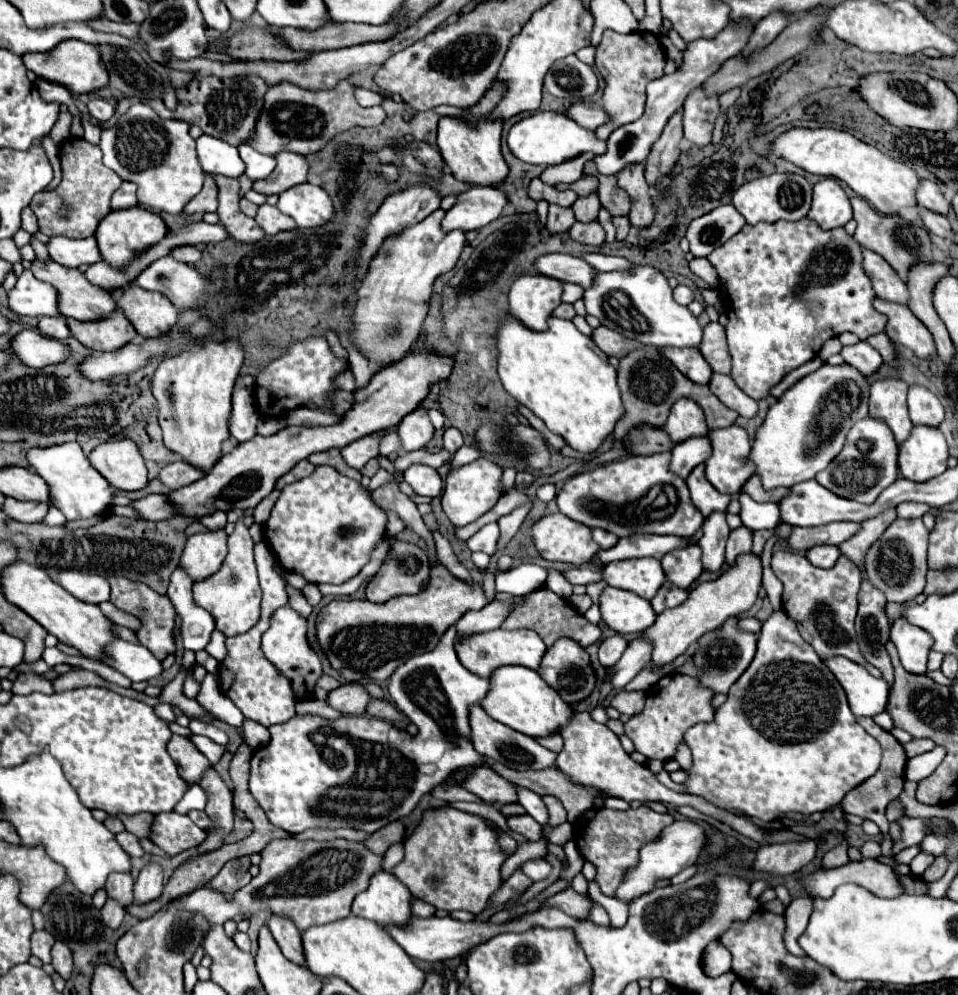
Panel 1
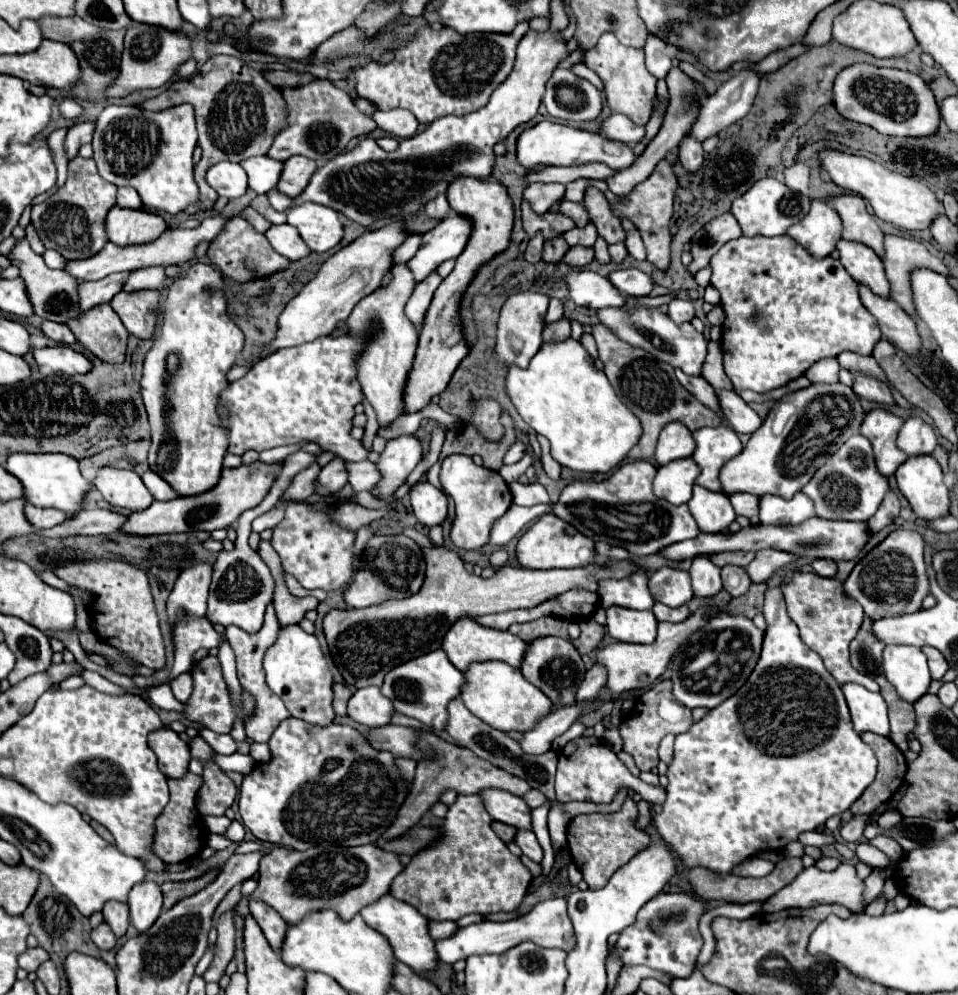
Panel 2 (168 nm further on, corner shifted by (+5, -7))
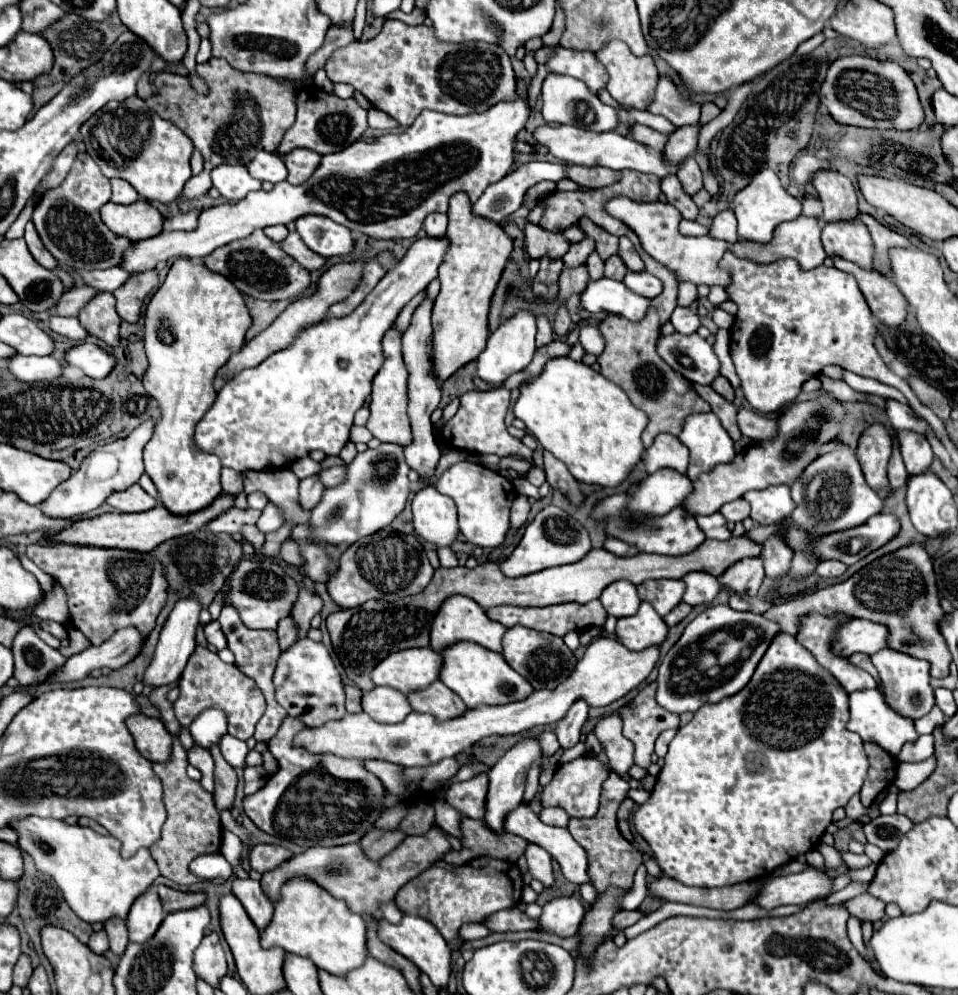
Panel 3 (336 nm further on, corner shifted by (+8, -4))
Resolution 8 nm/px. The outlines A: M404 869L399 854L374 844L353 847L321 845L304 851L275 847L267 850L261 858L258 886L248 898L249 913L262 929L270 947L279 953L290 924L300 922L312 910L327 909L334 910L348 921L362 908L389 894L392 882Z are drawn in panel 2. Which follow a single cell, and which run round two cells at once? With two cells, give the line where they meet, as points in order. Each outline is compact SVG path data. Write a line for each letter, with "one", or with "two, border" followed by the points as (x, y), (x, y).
A: two, border (250, 897), (267, 903), (289, 924)

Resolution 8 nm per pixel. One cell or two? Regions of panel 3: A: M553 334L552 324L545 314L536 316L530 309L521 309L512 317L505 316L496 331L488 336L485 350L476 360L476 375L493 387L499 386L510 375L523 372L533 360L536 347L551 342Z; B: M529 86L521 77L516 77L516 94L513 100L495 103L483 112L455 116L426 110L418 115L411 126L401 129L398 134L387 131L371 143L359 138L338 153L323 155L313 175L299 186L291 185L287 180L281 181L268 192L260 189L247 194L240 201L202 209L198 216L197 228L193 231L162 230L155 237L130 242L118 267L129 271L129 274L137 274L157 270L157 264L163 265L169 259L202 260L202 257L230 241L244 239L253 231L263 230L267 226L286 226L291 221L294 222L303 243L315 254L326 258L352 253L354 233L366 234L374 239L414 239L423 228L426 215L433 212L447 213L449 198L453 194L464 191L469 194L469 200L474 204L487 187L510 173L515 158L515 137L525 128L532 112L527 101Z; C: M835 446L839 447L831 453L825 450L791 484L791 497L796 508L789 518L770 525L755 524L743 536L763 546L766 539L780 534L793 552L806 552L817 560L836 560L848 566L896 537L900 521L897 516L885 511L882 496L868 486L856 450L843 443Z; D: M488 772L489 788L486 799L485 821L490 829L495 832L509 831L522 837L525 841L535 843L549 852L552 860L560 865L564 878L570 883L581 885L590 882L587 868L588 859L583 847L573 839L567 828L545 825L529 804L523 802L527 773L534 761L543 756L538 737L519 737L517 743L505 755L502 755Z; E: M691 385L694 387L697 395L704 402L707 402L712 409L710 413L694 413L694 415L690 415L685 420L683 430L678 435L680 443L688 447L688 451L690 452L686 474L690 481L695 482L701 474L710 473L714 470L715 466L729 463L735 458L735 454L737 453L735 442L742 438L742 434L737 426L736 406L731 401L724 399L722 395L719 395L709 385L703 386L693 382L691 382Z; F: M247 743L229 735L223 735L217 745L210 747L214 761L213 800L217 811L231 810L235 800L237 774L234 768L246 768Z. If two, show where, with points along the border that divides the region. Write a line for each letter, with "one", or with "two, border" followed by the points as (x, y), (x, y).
A: two, border (536, 316), (536, 331), (536, 346)
B: two, border (294, 222), (303, 214), (324, 214), (343, 224), (353, 233)
C: two, border (884, 511), (872, 515), (857, 526), (820, 535), (805, 530), (790, 517)
D: two, border (522, 802), (503, 818), (504, 829)
E: two, border (712, 411), (723, 427), (734, 442)
F: two, border (217, 745), (222, 756), (234, 767)

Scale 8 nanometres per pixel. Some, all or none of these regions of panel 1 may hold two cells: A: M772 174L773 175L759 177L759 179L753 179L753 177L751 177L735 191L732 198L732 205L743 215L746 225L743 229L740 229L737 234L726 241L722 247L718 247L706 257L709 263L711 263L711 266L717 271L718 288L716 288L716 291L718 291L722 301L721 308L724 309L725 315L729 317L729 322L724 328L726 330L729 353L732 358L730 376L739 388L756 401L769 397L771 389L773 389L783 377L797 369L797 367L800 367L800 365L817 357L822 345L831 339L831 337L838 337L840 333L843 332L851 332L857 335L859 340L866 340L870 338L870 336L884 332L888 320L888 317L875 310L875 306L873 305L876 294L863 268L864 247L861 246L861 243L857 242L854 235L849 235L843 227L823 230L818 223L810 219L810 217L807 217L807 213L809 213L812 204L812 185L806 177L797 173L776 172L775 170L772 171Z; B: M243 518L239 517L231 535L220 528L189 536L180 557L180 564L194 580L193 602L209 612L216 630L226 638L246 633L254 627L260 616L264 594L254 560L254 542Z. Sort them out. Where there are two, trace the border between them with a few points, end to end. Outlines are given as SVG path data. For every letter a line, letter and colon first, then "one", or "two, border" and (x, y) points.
A: two, border (806, 216), (796, 220), (781, 218), (773, 222), (762, 221), (755, 224), (746, 224)
B: two, border (228, 535), (227, 552), (220, 566), (212, 574), (194, 581)

